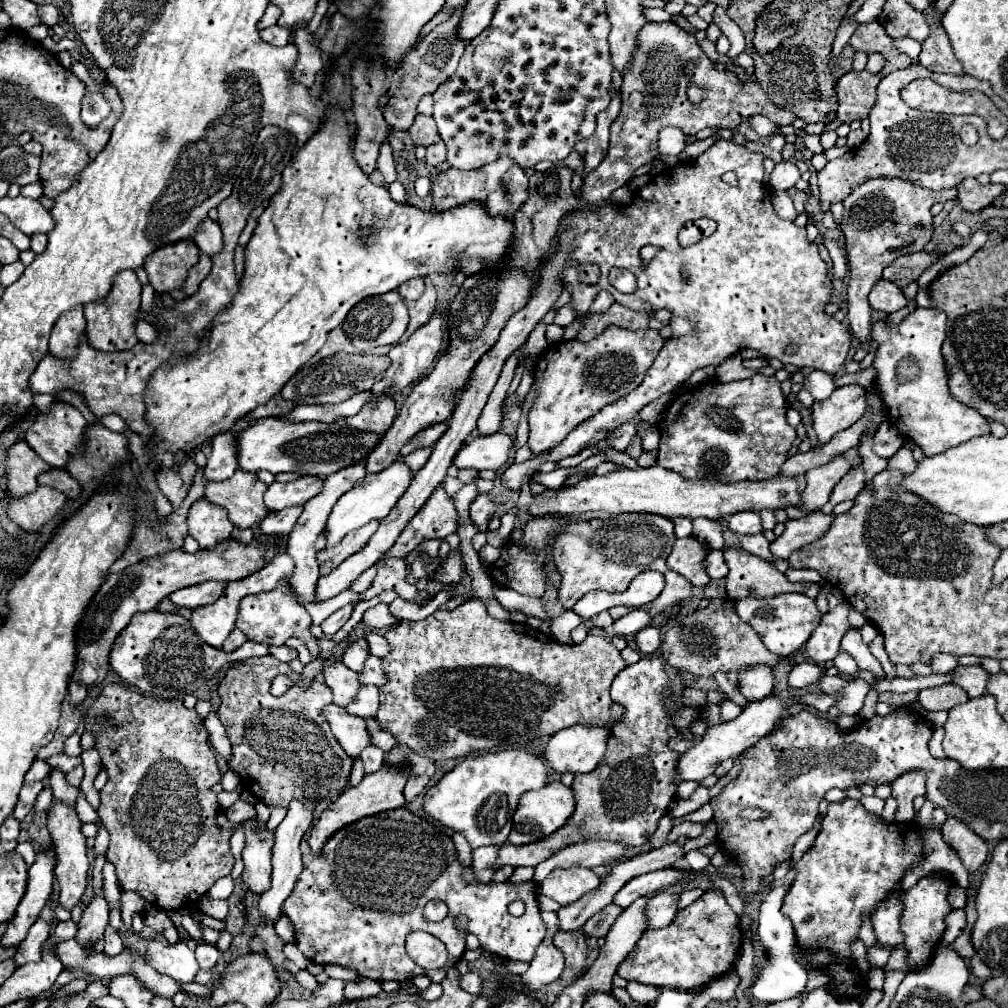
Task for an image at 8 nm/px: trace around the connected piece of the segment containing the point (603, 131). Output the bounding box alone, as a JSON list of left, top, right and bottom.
[576,84,620,176]

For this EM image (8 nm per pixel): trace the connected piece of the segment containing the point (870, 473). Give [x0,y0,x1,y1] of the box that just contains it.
[860,440,886,492]

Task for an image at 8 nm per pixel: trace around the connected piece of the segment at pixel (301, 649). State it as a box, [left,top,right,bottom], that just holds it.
[286,638,311,665]

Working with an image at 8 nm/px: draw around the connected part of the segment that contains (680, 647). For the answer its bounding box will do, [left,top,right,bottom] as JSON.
[662,598,780,676]

